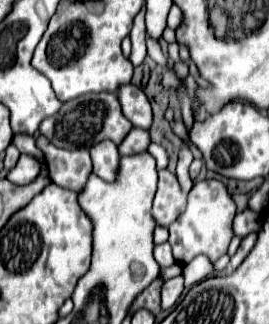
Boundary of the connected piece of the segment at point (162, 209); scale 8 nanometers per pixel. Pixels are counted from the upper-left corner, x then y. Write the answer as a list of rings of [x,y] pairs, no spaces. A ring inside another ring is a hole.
[[[160,169],[158,171],[158,191],[154,197],[154,207],[152,207],[152,215],[156,223],[168,227],[182,215],[184,205],[186,205],[186,195],[176,175],[170,173],[168,169]]]

